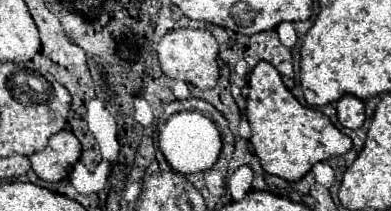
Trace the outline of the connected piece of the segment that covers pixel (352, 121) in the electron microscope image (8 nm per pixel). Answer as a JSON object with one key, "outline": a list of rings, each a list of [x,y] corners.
{"outline":[[[344,96],[338,101],[338,120],[343,127],[356,130],[365,120],[364,102],[356,96]]]}

